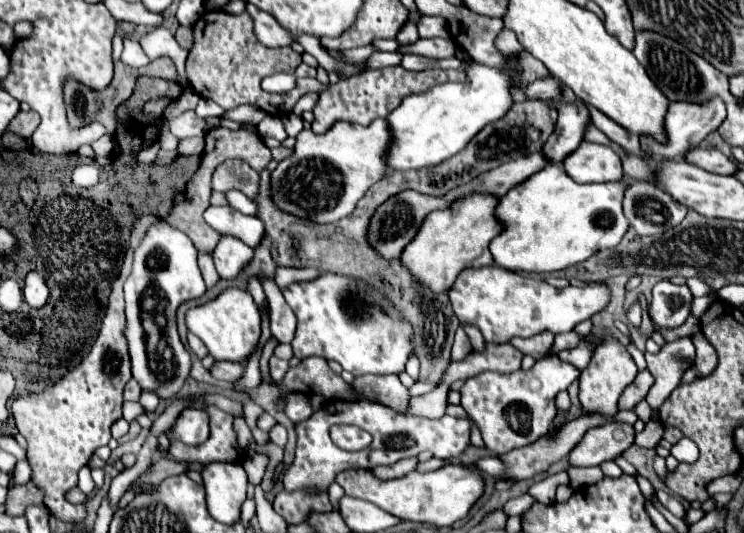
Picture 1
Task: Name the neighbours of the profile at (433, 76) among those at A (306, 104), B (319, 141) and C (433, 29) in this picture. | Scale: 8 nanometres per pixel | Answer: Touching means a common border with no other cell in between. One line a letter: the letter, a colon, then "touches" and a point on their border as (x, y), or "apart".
A: touches (317, 102)
B: touches (347, 121)
C: apart

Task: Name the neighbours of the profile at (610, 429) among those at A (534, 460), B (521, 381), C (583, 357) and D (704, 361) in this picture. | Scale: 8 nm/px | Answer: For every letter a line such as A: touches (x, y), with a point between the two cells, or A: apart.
A: touches (584, 433)
B: apart
C: apart
D: apart

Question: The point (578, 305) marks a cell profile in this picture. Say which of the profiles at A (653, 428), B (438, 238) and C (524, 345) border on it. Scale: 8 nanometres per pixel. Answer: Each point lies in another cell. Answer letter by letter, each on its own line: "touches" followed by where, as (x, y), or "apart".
A: apart
B: touches (464, 269)
C: touches (532, 335)

